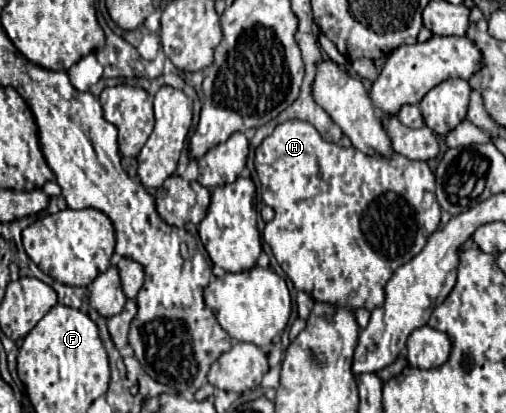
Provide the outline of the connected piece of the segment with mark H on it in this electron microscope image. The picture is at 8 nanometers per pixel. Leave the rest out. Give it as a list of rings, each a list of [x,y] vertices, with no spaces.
[[[286,121],[262,141],[256,149],[254,163],[262,185],[262,201],[276,213],[274,219],[266,223],[264,241],[270,245],[278,265],[294,287],[312,295],[314,301],[350,309],[378,309],[386,299],[386,283],[392,273],[416,257],[440,225],[434,175],[424,161],[410,161],[402,155],[376,159],[354,147],[344,149],[324,141],[310,123]]]

